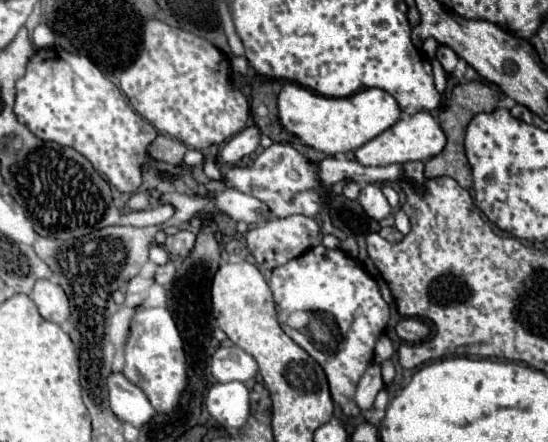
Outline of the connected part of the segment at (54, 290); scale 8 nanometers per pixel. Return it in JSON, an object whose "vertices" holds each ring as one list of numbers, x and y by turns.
{"vertices":[[51,280,35,282,31,290,31,300,37,304,39,314,51,322,65,322,69,318,69,298,63,288]]}

